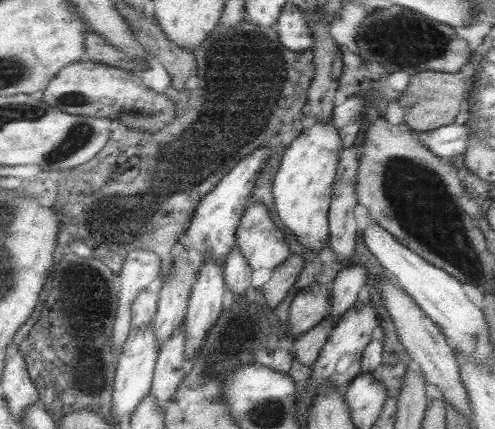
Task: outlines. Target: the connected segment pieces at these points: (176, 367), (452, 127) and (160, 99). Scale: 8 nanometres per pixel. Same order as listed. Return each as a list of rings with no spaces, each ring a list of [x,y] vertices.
[[[183,322],[171,334],[169,341],[159,347],[155,362],[150,395],[158,408],[163,408],[175,389],[179,387],[184,378],[183,367],[185,339],[183,339]]]
[[[451,123],[418,133],[418,141],[437,158],[450,159],[464,151],[469,129],[462,123]]]
[[[81,60],[60,68],[42,90],[43,102],[52,109],[78,118],[120,120],[129,128],[155,132],[173,118],[173,100],[167,92],[154,93],[129,70]]]

